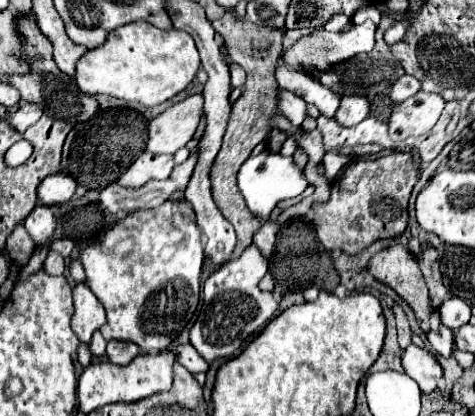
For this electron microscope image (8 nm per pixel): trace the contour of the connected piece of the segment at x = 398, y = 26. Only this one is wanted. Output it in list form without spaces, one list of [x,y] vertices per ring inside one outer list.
[[[405,21],[405,23],[395,23],[393,27],[389,27],[389,29],[385,31],[385,43],[387,43],[387,45],[393,45],[393,43],[401,41],[403,35],[405,35],[405,27],[407,27],[407,21]]]

